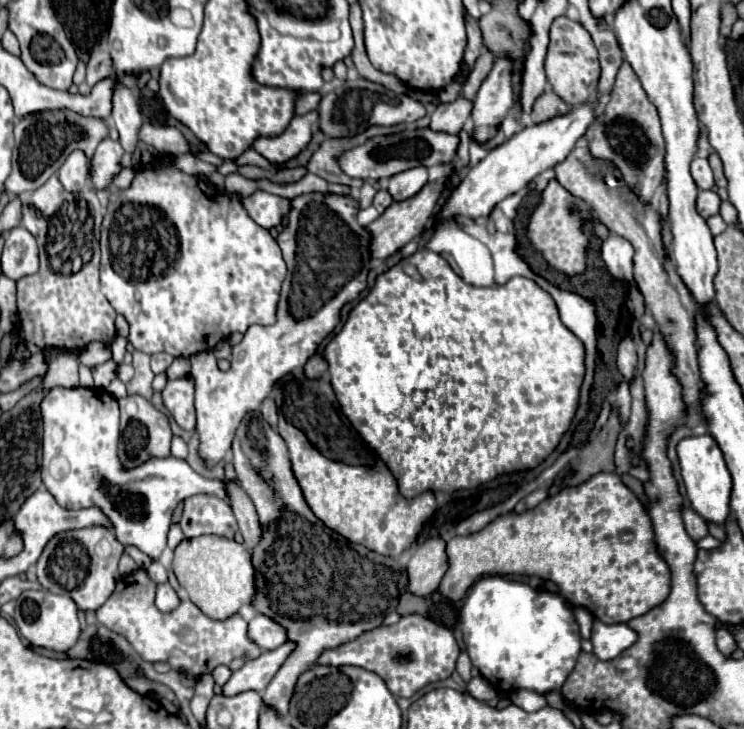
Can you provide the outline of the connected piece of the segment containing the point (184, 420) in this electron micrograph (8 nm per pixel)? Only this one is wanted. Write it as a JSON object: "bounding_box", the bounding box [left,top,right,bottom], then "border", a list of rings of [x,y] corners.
{"bounding_box":[161,377,195,431],"border":[[[183,377],[183,379],[169,379],[161,397],[163,405],[171,413],[171,417],[177,421],[177,425],[185,431],[195,429],[195,407],[193,407],[193,377]]]}

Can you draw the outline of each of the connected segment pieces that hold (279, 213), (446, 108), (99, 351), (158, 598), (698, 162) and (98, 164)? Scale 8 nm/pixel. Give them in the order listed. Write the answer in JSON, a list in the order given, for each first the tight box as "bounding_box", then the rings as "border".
[{"bounding_box":[241,191,291,231],"border":[[[255,191],[247,197],[241,197],[241,203],[249,213],[249,217],[267,231],[281,225],[283,219],[289,217],[289,209],[291,209],[291,199],[267,191]]]},{"bounding_box":[429,95,473,135],"border":[[[459,95],[451,103],[437,105],[437,109],[431,115],[431,125],[429,127],[433,131],[445,131],[445,133],[457,135],[463,129],[465,121],[469,119],[471,109],[473,109],[473,101],[469,101],[463,95]]]},{"bounding_box":[81,343,111,369],"border":[[[89,343],[83,351],[81,351],[81,363],[89,369],[93,369],[95,365],[107,361],[111,357],[111,351],[107,345],[103,343]]]},{"bounding_box":[155,583,179,611],"border":[[[169,583],[157,585],[157,595],[155,595],[155,605],[159,611],[173,611],[179,605],[179,597],[173,591]]]},{"bounding_box":[691,159,713,189],"border":[[[693,159],[691,161],[691,175],[699,189],[711,189],[713,187],[713,173],[707,163],[707,159]]]},{"bounding_box":[91,137,123,191],"border":[[[105,137],[93,159],[91,159],[91,185],[97,189],[97,191],[103,191],[111,185],[113,177],[121,171],[121,157],[123,157],[123,147],[119,141],[113,141],[109,137]]]}]

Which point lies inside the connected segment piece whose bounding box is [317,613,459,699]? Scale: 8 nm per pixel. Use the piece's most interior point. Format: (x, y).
(415, 651)

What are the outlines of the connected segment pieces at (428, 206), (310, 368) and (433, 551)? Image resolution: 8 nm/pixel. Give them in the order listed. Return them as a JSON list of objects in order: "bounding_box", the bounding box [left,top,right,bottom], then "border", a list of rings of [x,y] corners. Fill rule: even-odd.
[{"bounding_box":[367,181,445,259],"border":[[[439,181],[435,187],[425,185],[415,197],[411,197],[407,201],[401,201],[401,203],[391,203],[387,207],[387,211],[377,221],[367,225],[369,233],[373,233],[373,245],[369,245],[369,253],[373,253],[373,259],[387,259],[387,257],[391,257],[405,243],[409,243],[419,233],[423,233],[423,229],[429,225],[429,219],[431,219],[431,215],[435,213],[437,205],[439,205],[443,189],[445,189],[445,181]]]},{"bounding_box":[305,353,327,379],"border":[[[315,353],[305,365],[305,377],[309,377],[309,379],[321,379],[323,377],[321,373],[325,373],[325,371],[327,371],[327,363],[319,353]]]},{"bounding_box":[407,537,449,597],"border":[[[441,537],[425,539],[421,545],[417,545],[417,549],[407,565],[411,593],[425,597],[439,589],[441,577],[449,569],[445,545],[447,545],[447,541]]]}]

